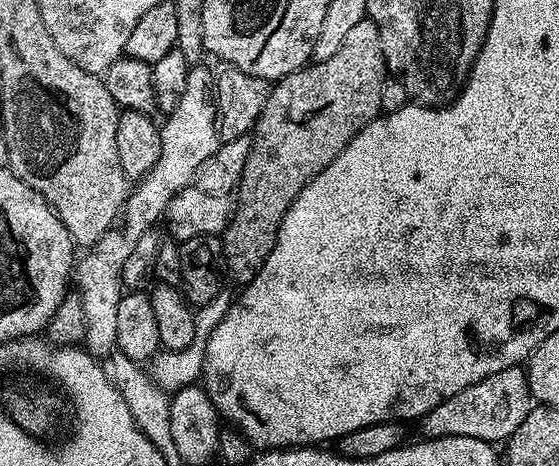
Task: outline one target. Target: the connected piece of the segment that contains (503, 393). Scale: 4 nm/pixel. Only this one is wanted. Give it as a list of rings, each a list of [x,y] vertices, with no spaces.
[[[522,367],[501,370],[497,374],[489,374],[489,378],[481,378],[481,382],[433,406],[433,410],[429,410],[421,417],[422,435],[433,440],[442,436],[464,436],[492,442],[506,442],[515,433],[517,426],[525,422],[532,407],[533,401],[526,371]]]

